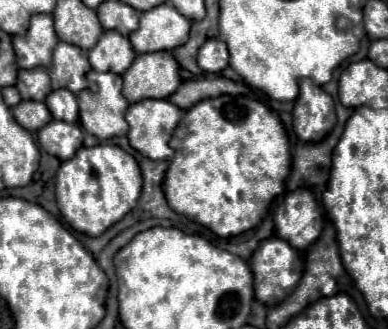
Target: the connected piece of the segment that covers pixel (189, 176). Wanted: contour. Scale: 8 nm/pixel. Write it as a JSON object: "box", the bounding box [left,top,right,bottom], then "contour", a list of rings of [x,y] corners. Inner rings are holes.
{"box":[164,95,290,237],"contour":[[[222,95],[206,99],[186,111],[184,123],[176,129],[176,139],[170,141],[174,157],[166,171],[164,193],[168,205],[192,221],[208,227],[218,237],[232,237],[256,227],[268,211],[276,195],[284,191],[284,179],[290,173],[290,149],[286,169],[286,131],[280,117],[264,103],[250,97]]]}

